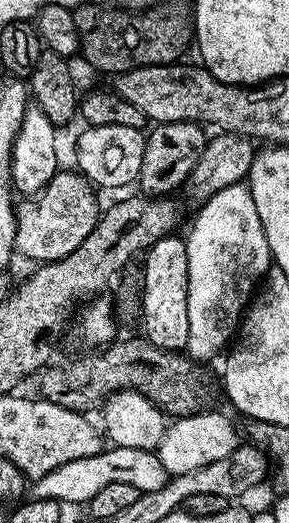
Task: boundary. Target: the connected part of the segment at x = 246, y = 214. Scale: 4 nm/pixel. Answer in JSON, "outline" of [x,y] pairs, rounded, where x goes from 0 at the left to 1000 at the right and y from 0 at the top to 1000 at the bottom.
{"outline":[[[851,352],[796,354],[765,365],[751,365],[720,384],[685,394],[689,409],[661,430],[661,440],[640,446],[647,465],[647,595],[654,602],[654,644],[647,648],[644,681],[678,694],[716,694],[727,683],[768,677],[789,665],[792,654],[817,642],[834,608],[820,602],[820,591],[841,591],[820,572],[820,556],[806,560],[799,549],[772,549],[765,522],[799,499],[792,488],[813,480],[785,480],[785,491],[765,468],[834,472],[834,468],[910,468],[910,509],[917,503],[945,503],[931,457],[917,457],[917,434],[903,434],[903,411],[889,411],[889,388],[875,388],[875,373]]]}

